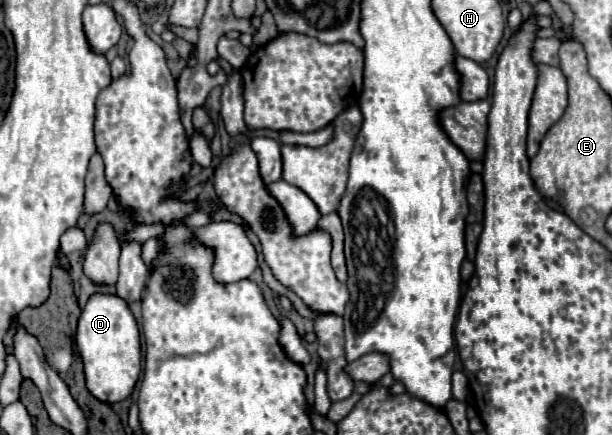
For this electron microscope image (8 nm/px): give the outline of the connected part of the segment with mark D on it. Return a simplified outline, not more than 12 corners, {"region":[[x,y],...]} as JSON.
{"region":[[88,299],[76,349],[86,387],[116,403],[140,375],[140,333],[124,299]]}

